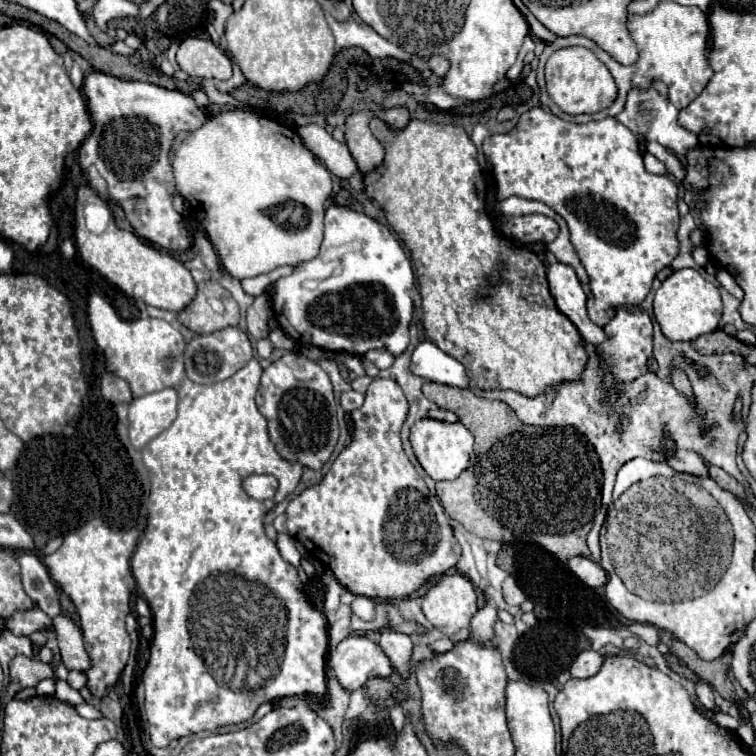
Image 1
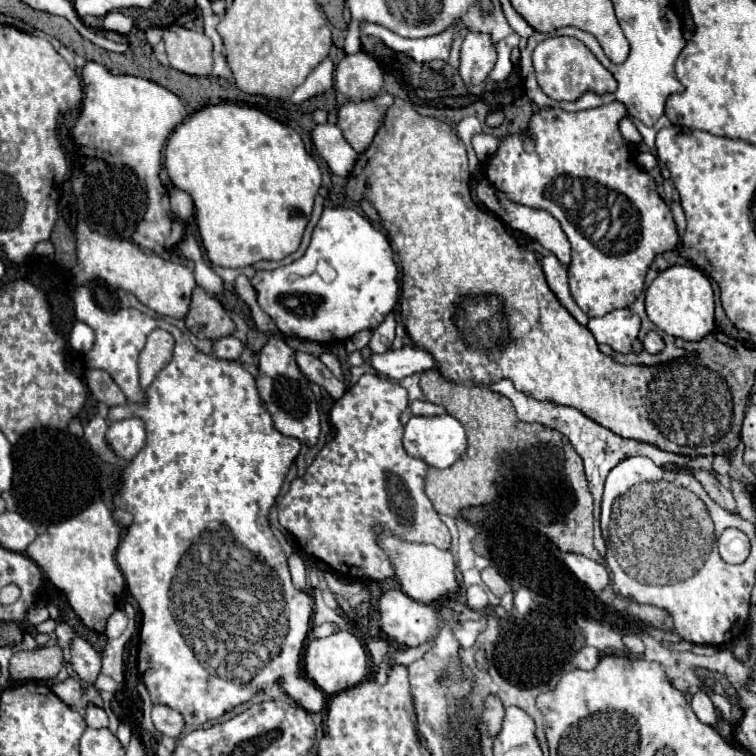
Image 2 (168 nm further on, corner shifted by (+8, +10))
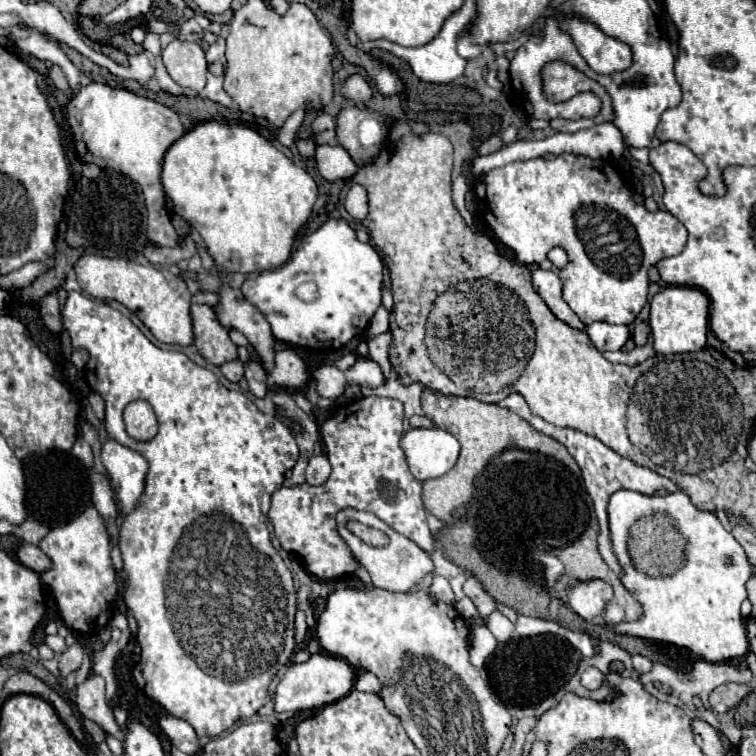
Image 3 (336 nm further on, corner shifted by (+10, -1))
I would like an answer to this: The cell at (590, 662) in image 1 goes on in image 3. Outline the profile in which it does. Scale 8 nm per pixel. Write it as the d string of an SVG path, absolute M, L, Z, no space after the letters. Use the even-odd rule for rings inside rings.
M586 668L582 674L580 674L580 678L582 678L582 686L586 686L588 690L596 690L596 688L600 688L602 686L602 680L604 680L604 674L598 670L598 668Z

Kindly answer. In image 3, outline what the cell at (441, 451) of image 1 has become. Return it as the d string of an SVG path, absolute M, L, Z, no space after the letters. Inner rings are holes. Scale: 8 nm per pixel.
M436 426L410 428L402 436L400 446L406 454L410 472L422 482L444 476L452 470L460 454L460 442L450 432Z

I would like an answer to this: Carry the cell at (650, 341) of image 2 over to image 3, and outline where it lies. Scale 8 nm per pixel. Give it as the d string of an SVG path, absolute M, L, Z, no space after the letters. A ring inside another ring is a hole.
M644 322L636 324L634 334L632 334L632 338L634 338L636 346L644 346L644 344L646 344L646 340L648 340L648 334L650 334L650 328L648 328Z

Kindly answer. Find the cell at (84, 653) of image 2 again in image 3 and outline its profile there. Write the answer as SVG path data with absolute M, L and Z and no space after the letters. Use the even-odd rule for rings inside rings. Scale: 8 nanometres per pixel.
M100 674L88 676L82 684L76 686L76 706L82 716L100 724L100 728L106 734L112 734L118 740L124 740L124 732L118 728L118 724L112 716L112 710L106 702L104 688L106 688L106 682Z

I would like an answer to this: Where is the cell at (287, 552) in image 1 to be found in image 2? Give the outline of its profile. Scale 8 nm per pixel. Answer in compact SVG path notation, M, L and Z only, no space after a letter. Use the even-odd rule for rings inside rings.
M294 553L288 563L290 563L290 573L292 573L294 585L296 585L300 591L306 593L306 591L308 591L308 587L306 587L306 567L304 567L302 557L300 557L298 553Z

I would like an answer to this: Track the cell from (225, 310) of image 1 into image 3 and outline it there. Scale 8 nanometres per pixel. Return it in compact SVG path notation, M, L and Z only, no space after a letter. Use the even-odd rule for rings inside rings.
M192 304L192 326L194 326L194 346L202 352L204 344L214 348L208 358L210 364L224 364L226 360L236 360L236 344L228 338L228 330L220 324L216 312L204 304Z

